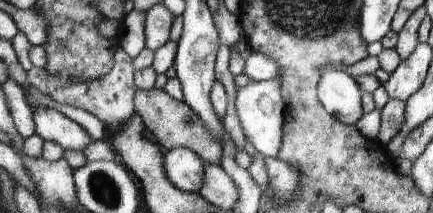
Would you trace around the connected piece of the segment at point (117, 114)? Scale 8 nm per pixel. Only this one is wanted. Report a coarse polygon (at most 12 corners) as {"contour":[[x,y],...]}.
{"contour":[[121,46],[110,73],[74,83],[32,67],[57,103],[99,118],[106,138],[135,112],[133,58]]}

